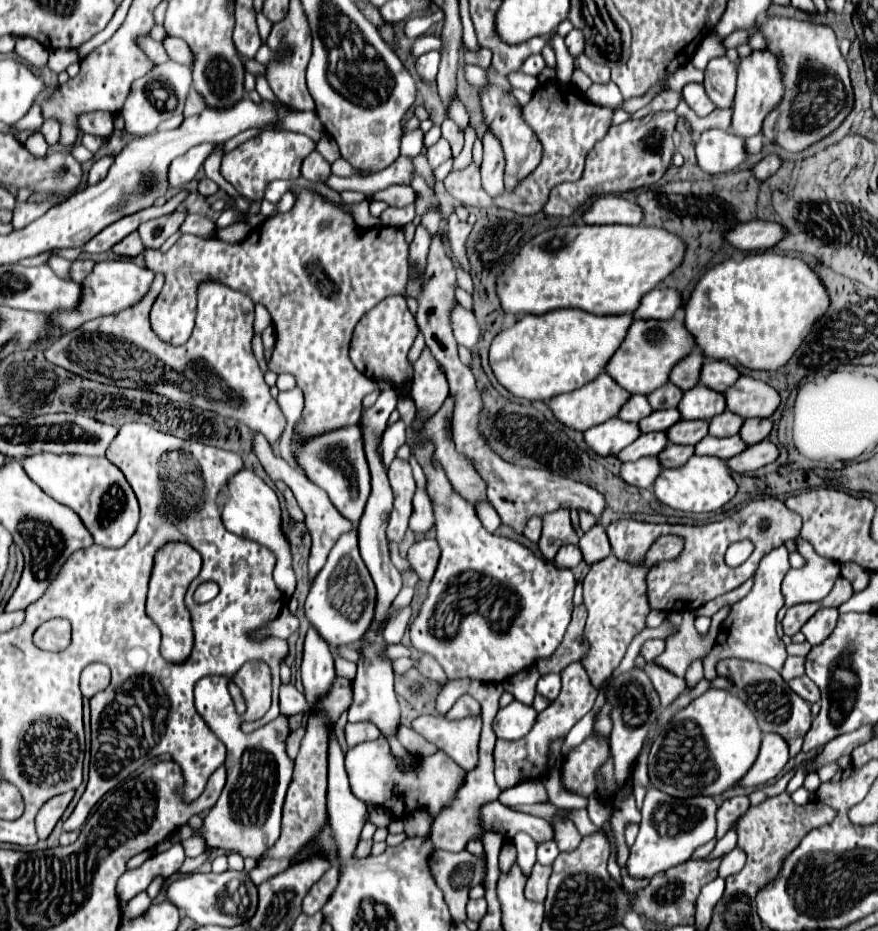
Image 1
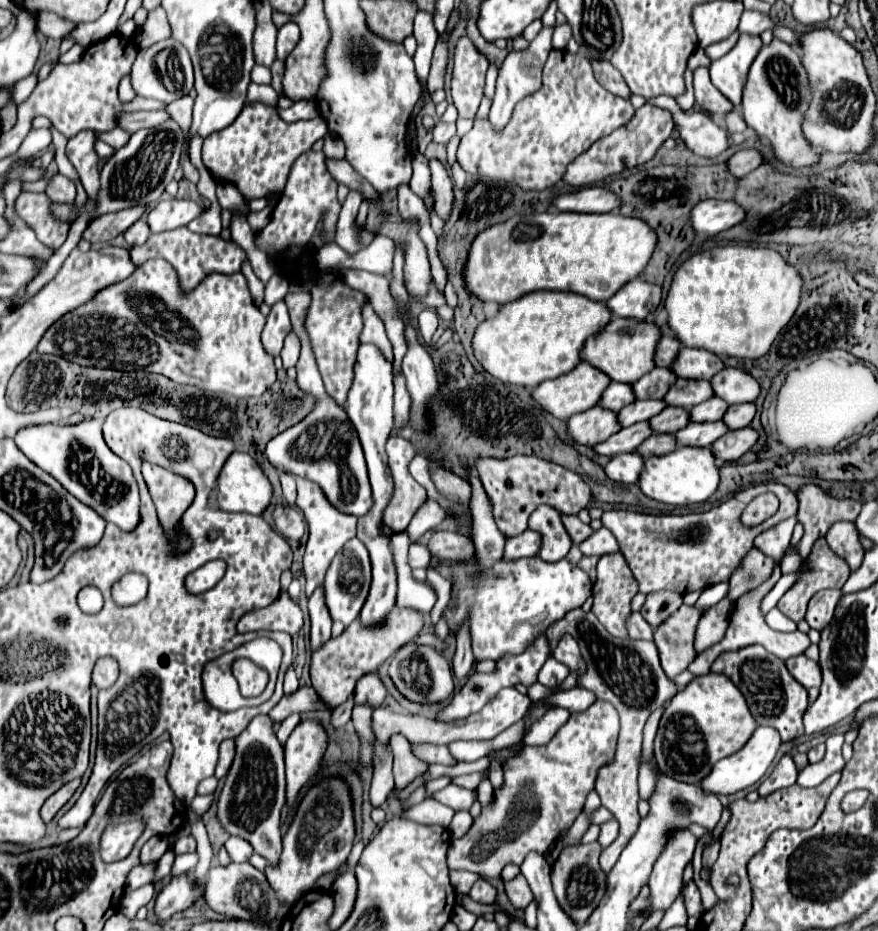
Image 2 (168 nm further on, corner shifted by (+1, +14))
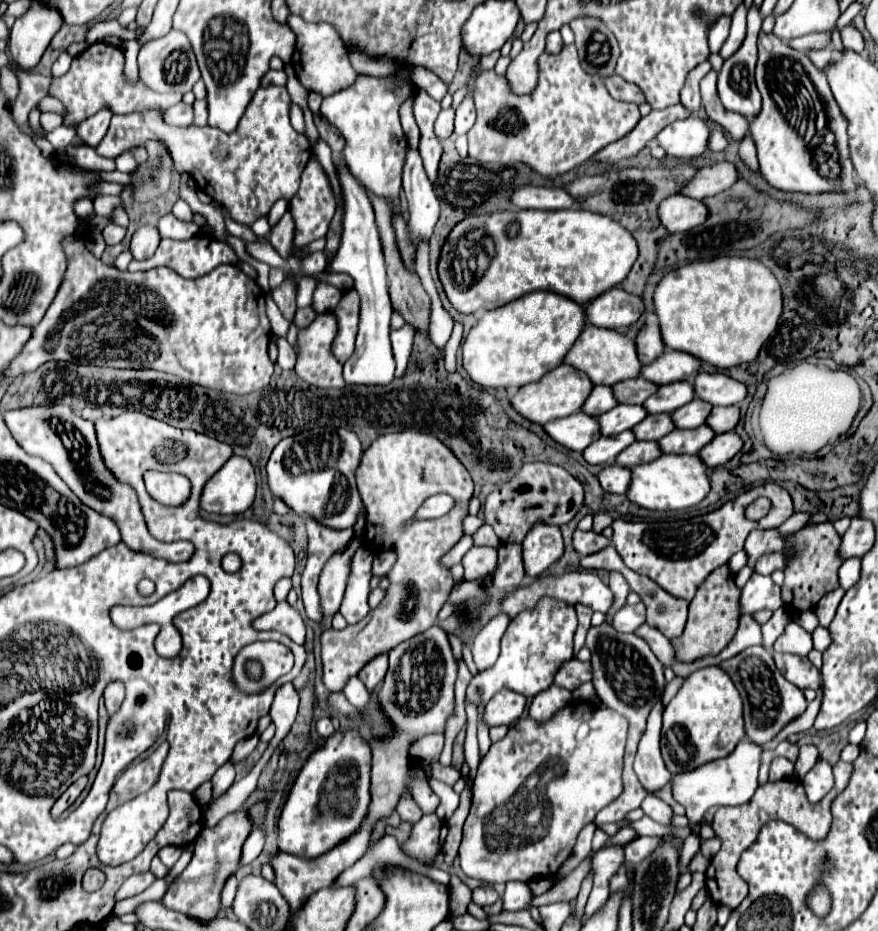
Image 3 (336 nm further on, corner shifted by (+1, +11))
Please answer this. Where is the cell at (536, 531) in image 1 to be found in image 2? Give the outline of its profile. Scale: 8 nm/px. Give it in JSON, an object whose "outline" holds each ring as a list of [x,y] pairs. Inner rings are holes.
{"outline":[[[540,505],[528,519],[528,529],[540,533],[542,545],[538,549],[538,557],[546,563],[554,563],[566,557],[572,547],[572,539],[566,533],[558,511],[548,505]]]}

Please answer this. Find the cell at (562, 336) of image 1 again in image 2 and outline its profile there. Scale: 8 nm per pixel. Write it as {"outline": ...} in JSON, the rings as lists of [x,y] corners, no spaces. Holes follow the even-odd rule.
{"outline":[[[534,291],[526,297],[520,297],[512,303],[500,307],[498,315],[492,319],[482,321],[472,337],[472,349],[478,363],[488,371],[492,377],[500,379],[502,383],[520,385],[534,389],[538,383],[546,379],[556,379],[568,371],[572,371],[580,363],[580,349],[590,335],[596,335],[600,329],[606,327],[610,321],[610,311],[606,303],[590,301],[584,295],[576,295],[572,291]]]}

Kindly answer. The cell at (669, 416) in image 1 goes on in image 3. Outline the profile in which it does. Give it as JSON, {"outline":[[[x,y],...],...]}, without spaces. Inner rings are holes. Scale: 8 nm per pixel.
{"outline":[[[618,404],[616,408],[612,408],[610,412],[606,412],[606,416],[600,416],[600,432],[604,436],[616,436],[624,430],[632,430],[638,422],[642,422],[648,416],[648,412],[642,406],[626,406],[626,404]]]}

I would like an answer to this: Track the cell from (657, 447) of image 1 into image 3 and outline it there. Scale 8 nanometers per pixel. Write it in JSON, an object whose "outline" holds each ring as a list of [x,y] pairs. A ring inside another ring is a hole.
{"outline":[[[622,432],[618,436],[600,436],[584,450],[584,460],[588,464],[612,464],[614,458],[636,440],[634,432]]]}

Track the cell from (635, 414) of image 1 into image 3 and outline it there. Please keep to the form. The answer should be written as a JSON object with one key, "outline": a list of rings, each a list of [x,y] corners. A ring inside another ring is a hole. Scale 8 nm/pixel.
{"outline":[[[594,386],[594,390],[588,396],[582,412],[590,414],[590,416],[600,416],[600,414],[612,410],[616,404],[618,404],[618,400],[616,400],[614,390],[610,386]]]}

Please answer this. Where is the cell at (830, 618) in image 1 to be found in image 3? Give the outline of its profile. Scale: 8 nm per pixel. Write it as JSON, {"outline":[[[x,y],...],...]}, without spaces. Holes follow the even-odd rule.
{"outline":[[[838,588],[838,590],[828,592],[826,596],[822,596],[822,600],[816,604],[814,612],[816,612],[818,620],[820,620],[820,626],[828,628],[828,624],[832,622],[834,614],[836,614],[836,608],[838,608],[838,604],[840,604],[842,596],[844,596],[844,590],[842,590],[842,588]]]}

